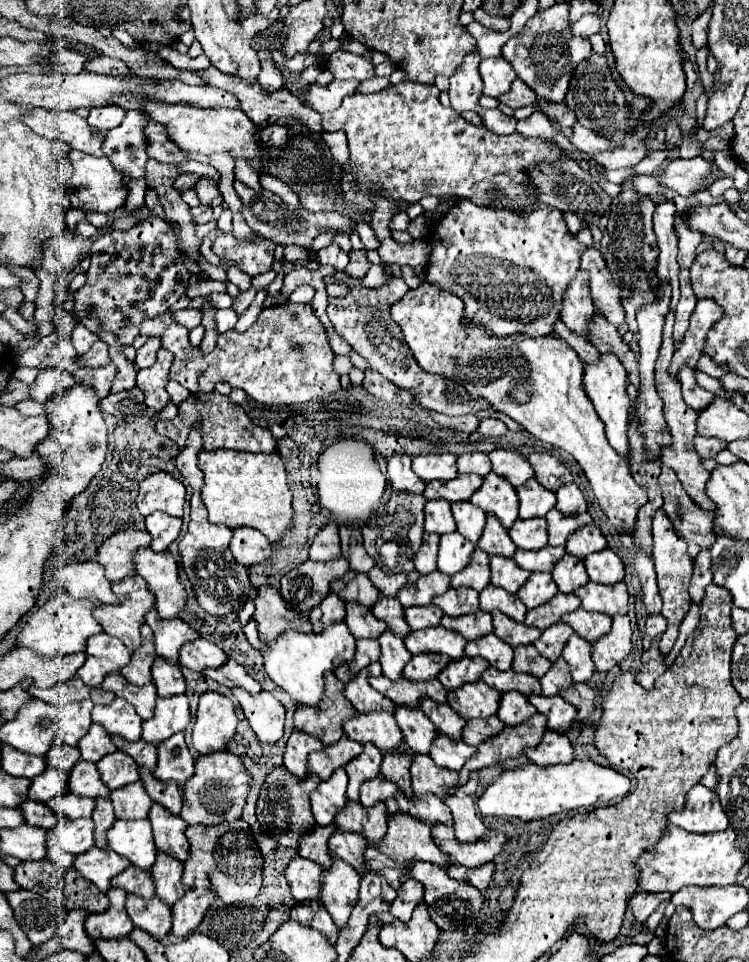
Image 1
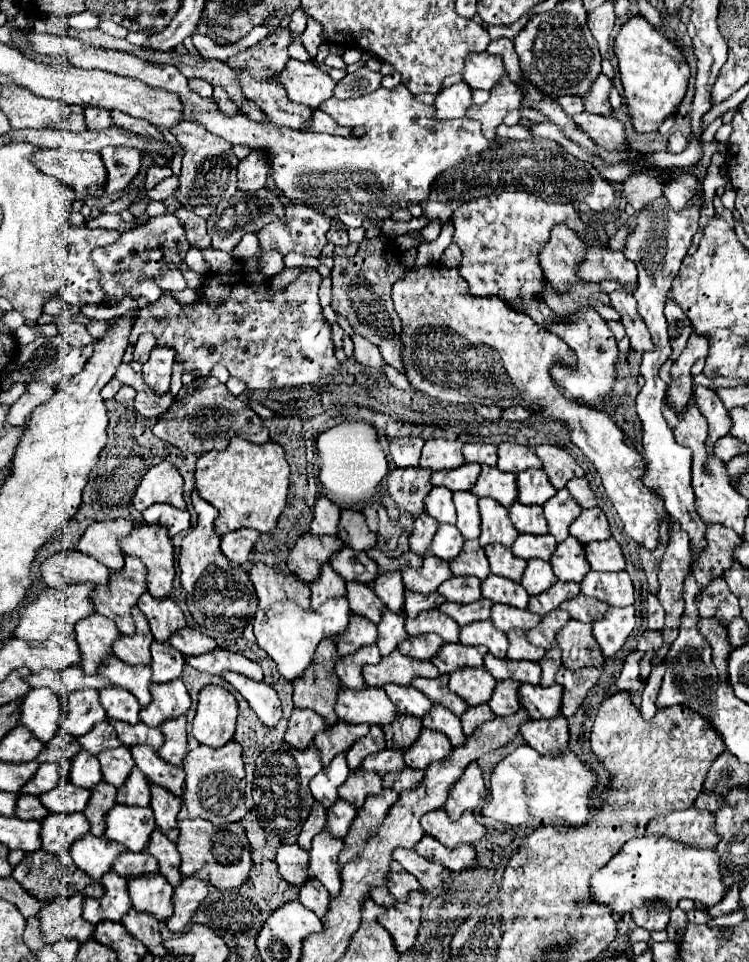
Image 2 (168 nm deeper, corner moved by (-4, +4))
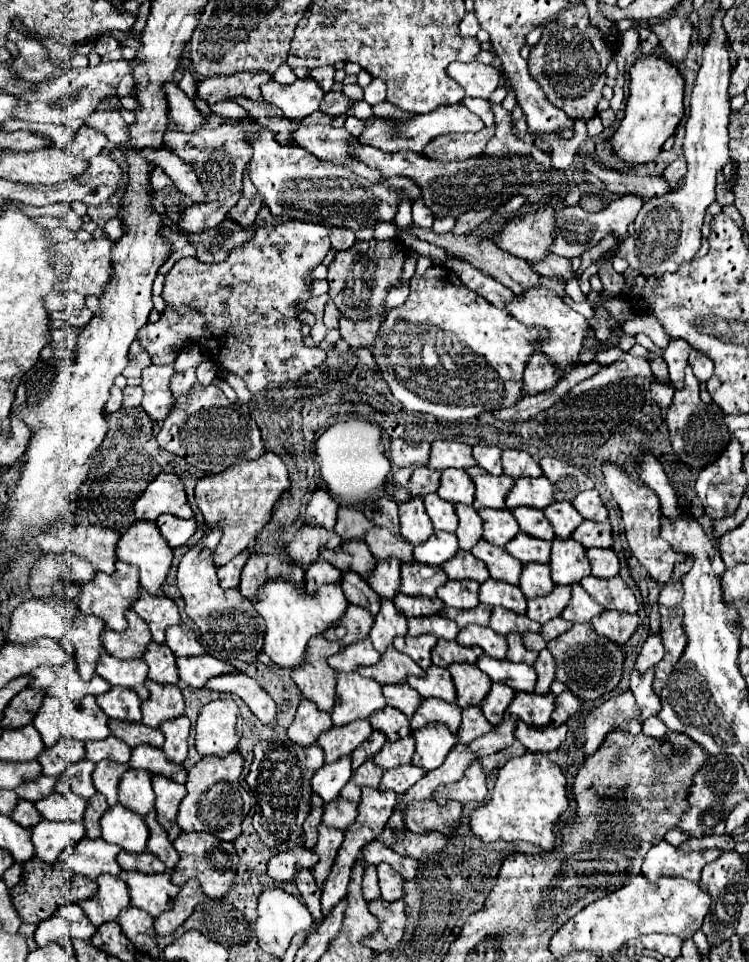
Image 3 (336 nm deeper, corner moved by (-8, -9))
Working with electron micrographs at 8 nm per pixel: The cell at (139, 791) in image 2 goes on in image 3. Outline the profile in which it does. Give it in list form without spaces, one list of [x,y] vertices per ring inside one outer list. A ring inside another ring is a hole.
[[[133,767],[125,771],[119,783],[119,803],[141,815],[147,815],[153,809],[155,793],[149,771],[137,771]]]

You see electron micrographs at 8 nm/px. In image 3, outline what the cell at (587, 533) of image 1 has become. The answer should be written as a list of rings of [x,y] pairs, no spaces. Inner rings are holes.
[[[583,521],[577,531],[573,531],[573,539],[579,541],[585,549],[591,547],[611,547],[613,537],[611,537],[611,523],[595,523],[595,521]]]

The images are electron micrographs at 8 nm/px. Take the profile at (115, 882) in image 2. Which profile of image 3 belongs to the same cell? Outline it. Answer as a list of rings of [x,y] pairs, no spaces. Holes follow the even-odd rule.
[[[99,875],[97,885],[99,885],[97,893],[91,899],[85,899],[79,903],[95,927],[107,921],[115,921],[119,913],[131,905],[129,889],[119,877]]]

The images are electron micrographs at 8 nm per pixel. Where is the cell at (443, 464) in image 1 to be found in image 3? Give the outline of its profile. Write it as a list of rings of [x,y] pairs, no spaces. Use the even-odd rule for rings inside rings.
[[[435,441],[431,447],[431,459],[429,467],[431,469],[467,469],[473,467],[475,459],[471,455],[471,445],[457,443],[457,441]]]

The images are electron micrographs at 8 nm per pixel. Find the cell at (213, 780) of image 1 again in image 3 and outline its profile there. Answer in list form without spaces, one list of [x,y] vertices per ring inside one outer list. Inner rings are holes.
[[[231,751],[229,755],[223,755],[223,757],[203,757],[187,775],[187,797],[183,799],[181,803],[181,809],[177,813],[177,825],[183,829],[183,831],[205,831],[205,833],[211,833],[215,835],[217,839],[221,841],[233,841],[241,835],[241,821],[247,817],[249,809],[251,809],[251,797],[247,793],[245,787],[241,787],[241,771],[243,771],[243,757],[239,751]]]

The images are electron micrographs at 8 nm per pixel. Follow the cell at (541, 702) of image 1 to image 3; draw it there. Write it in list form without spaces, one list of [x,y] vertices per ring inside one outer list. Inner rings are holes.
[[[517,691],[507,713],[523,719],[533,727],[545,727],[551,721],[553,709],[555,709],[555,697],[551,693],[535,695],[535,693]]]

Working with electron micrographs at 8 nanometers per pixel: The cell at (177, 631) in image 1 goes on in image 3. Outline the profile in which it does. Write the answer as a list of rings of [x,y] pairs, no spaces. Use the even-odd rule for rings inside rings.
[[[139,589],[139,597],[133,601],[131,609],[147,621],[147,625],[151,627],[153,641],[157,641],[157,643],[165,643],[167,627],[181,623],[177,605],[163,593],[149,595],[145,589]]]

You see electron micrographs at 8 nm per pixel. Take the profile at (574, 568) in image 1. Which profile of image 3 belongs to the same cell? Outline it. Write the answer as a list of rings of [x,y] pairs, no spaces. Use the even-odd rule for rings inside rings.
[[[553,539],[551,547],[551,579],[557,585],[579,583],[591,573],[589,559],[585,557],[585,547],[573,539]]]

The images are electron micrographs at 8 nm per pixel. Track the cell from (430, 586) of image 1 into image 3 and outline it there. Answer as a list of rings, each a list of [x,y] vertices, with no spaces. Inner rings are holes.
[[[401,563],[399,591],[405,595],[435,597],[437,587],[447,583],[447,575],[441,567],[429,567],[423,563]]]

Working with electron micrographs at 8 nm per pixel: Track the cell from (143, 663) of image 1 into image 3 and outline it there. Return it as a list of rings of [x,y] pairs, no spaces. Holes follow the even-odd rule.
[[[133,609],[125,611],[125,619],[129,627],[123,633],[117,633],[113,629],[105,629],[101,633],[103,647],[117,659],[141,659],[141,653],[151,643],[149,625]]]

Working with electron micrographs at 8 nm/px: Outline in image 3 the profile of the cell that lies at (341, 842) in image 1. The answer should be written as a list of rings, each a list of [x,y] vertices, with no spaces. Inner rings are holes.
[[[337,797],[333,803],[325,803],[323,807],[323,823],[329,827],[337,827],[341,831],[347,829],[357,817],[357,805]]]

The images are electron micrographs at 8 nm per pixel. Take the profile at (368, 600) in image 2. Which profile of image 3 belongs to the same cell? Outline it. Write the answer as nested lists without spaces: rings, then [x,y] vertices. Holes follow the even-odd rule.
[[[345,571],[339,585],[345,591],[345,599],[349,603],[367,607],[373,615],[379,611],[379,595],[367,585],[367,581],[361,575],[355,575],[355,571]]]

